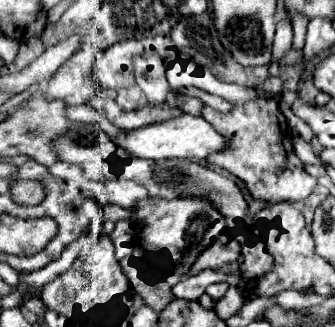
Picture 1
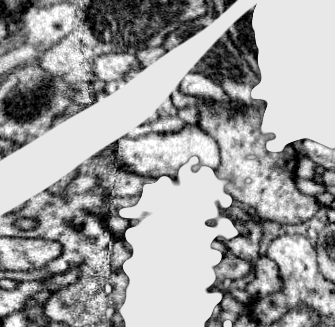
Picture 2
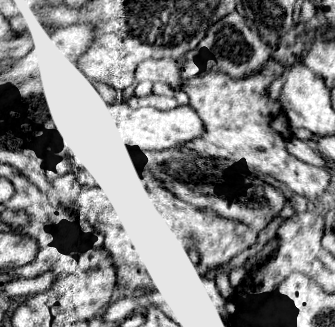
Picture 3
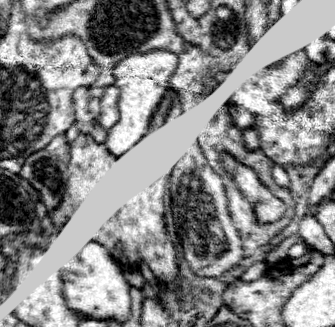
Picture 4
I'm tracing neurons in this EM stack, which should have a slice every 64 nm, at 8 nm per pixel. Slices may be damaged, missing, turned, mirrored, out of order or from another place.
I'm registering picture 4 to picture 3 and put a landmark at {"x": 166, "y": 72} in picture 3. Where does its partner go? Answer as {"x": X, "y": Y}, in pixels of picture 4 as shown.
{"x": 73, "y": 116}

